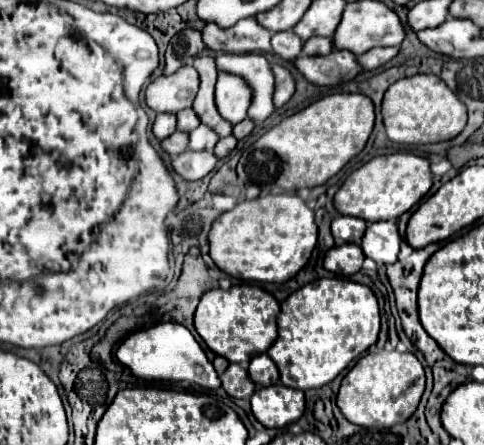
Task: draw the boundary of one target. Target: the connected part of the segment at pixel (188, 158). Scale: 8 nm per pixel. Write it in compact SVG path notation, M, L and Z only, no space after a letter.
M185 150L173 158L173 170L185 180L199 180L207 176L217 162L219 158L213 154L213 150Z

